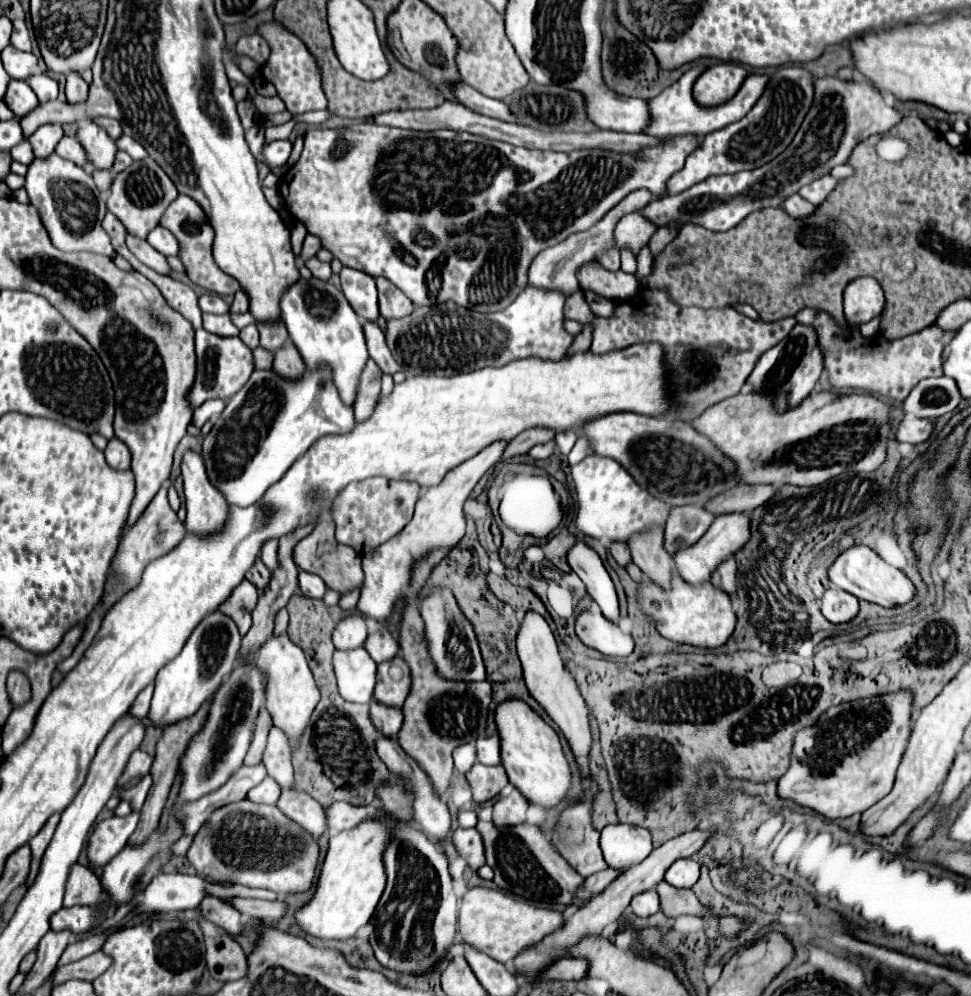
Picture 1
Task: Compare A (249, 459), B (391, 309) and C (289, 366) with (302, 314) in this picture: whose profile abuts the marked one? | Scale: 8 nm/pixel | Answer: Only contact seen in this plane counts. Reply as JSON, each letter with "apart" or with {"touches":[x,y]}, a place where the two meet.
{"A":{"touches":[332,384]},"B":"apart","C":{"touches":[299,353]}}

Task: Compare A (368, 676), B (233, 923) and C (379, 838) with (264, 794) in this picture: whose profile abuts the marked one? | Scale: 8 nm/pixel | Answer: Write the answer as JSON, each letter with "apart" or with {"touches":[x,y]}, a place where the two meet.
{"A":"apart","B":"apart","C":"apart"}

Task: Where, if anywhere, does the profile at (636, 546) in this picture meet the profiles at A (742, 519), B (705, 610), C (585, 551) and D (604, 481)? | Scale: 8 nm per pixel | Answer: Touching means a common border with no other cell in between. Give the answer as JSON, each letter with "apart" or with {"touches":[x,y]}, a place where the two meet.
{"A":{"touches":[672,564]},"B":{"touches":[658,585]},"C":"apart","D":{"touches":[644,530]}}

